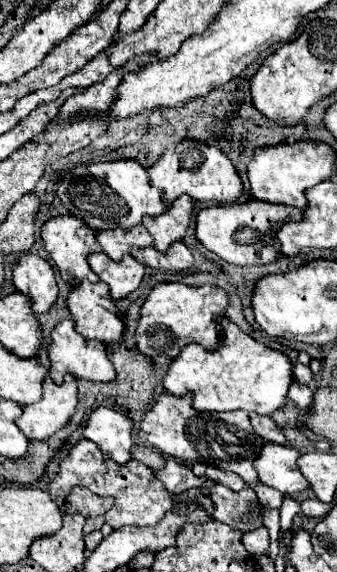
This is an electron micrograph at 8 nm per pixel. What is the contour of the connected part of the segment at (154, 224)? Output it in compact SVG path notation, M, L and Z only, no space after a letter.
M179 196L171 208L161 216L145 216L143 226L149 230L149 234L155 240L155 248L159 252L167 252L167 248L173 242L183 240L183 236L189 230L193 214L193 200L191 196Z

